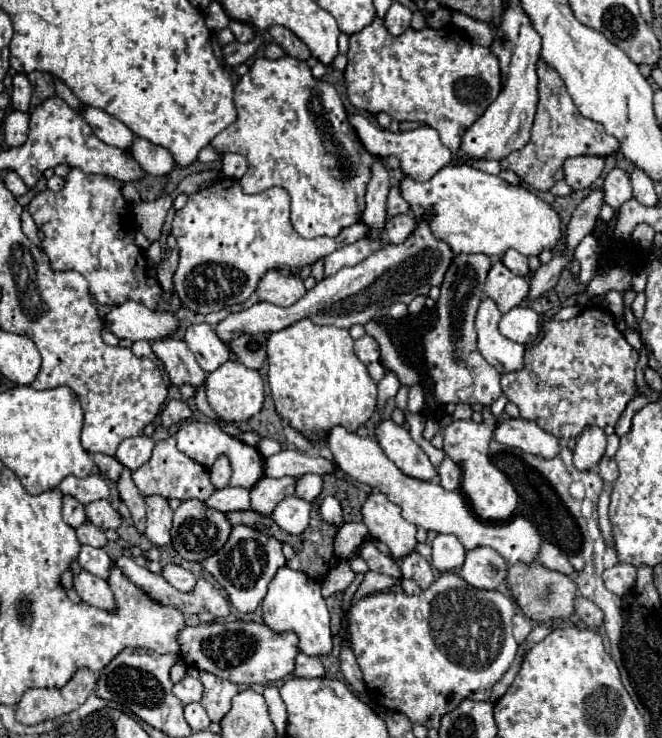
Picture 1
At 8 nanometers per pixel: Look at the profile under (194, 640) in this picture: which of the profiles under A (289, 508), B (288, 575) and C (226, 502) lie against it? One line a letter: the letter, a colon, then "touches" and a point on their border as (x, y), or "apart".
A: apart
B: touches (284, 631)
C: apart

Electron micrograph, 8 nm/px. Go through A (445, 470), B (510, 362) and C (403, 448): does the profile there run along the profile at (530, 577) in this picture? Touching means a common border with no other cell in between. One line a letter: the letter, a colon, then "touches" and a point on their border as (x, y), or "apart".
A: apart
B: apart
C: apart

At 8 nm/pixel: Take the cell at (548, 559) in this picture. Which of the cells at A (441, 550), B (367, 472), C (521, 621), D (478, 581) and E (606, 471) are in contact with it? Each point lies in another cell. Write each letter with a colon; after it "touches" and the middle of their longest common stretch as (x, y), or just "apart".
A: apart
B: touches (538, 549)
C: apart
D: apart
E: apart

